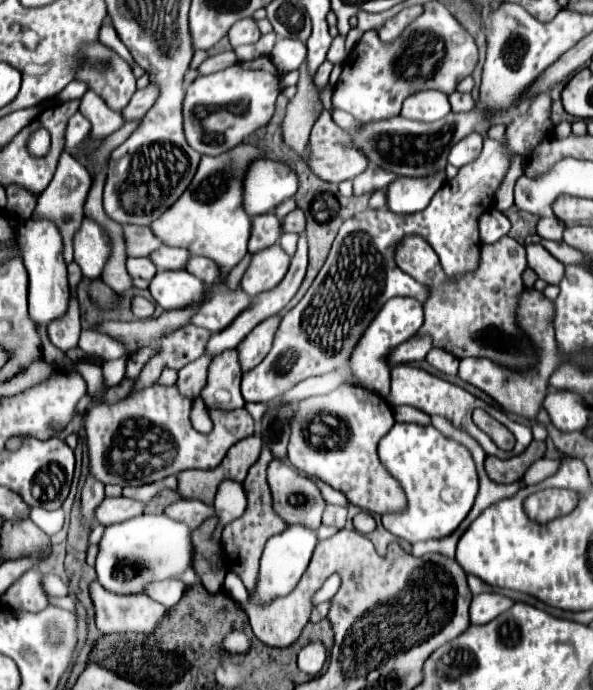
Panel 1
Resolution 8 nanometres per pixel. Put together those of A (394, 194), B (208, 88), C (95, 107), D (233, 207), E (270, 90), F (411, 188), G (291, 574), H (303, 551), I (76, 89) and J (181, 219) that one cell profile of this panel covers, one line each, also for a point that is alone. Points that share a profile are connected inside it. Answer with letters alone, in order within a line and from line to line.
A F
B E
C
D J
G H
I

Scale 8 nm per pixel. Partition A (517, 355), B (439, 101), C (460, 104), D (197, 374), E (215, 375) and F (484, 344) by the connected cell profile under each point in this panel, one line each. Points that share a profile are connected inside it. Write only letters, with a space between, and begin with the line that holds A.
A F
B
C
D
E

